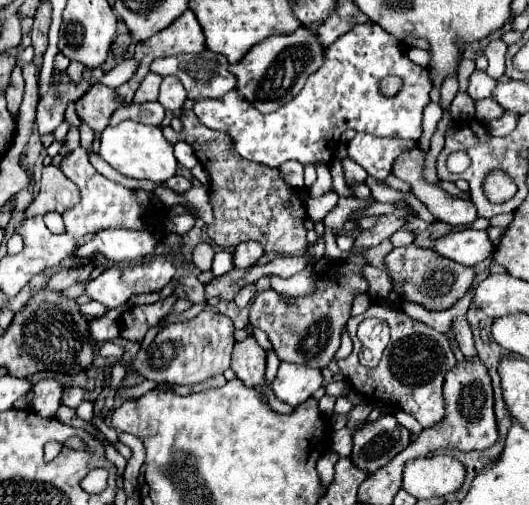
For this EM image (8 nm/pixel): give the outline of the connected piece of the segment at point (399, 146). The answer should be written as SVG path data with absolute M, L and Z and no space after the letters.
M356 133L348 143L348 157L366 169L368 175L376 179L386 179L392 173L394 161L400 153L414 147L414 141L400 139L380 139L368 133Z

